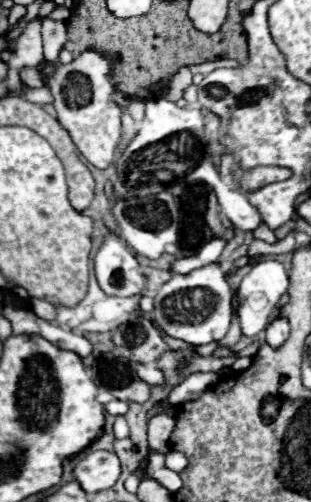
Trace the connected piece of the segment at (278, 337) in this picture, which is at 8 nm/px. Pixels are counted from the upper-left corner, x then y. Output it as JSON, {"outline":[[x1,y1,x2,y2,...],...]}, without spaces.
{"outline":[[276,318,266,328,266,342,272,348,280,348,280,344,284,344,284,340,288,340,288,334,290,334,290,326,288,326,286,318]]}

